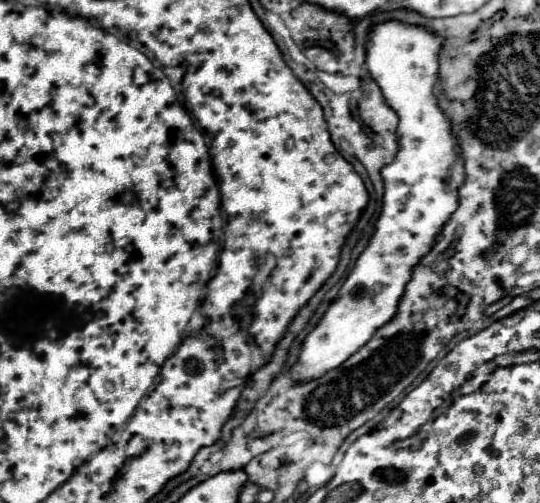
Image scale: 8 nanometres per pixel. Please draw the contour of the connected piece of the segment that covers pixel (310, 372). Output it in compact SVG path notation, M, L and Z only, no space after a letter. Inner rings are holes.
M397 19L373 23L369 29L365 65L373 81L381 87L385 103L399 117L399 151L391 165L381 171L385 183L383 209L375 223L375 233L355 269L345 279L337 299L331 303L319 325L305 337L299 363L293 373L299 381L311 381L339 367L373 333L389 323L399 307L413 269L423 255L435 247L443 223L459 207L459 187L465 179L465 159L453 137L453 127L439 107L433 87L439 83L439 51L443 39L425 27L415 27Z

